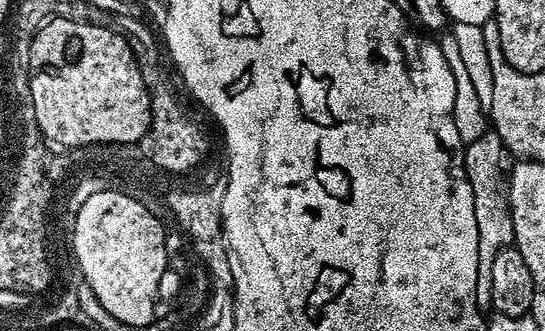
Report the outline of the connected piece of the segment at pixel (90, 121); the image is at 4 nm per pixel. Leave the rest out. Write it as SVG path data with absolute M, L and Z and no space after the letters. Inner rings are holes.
M52 17L50 20L44 21L31 41L31 59L29 60L28 76L29 88L32 89L33 109L36 113L37 124L40 126L40 132L44 138L51 135L51 139L60 139L63 142L69 143L90 142L95 139L142 143L145 132L151 123L151 105L149 104L147 89L129 44L109 28L95 26L92 22L79 22L75 18Z

